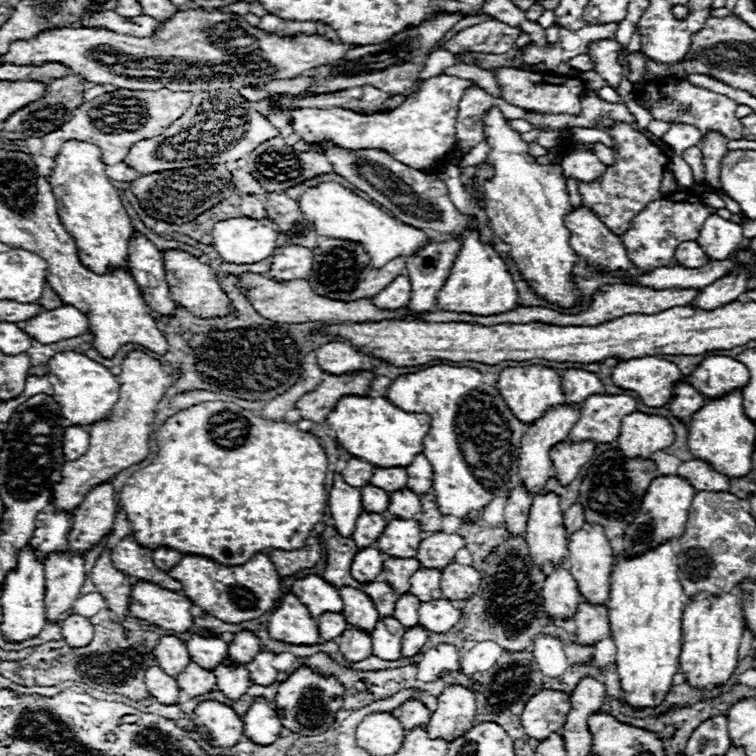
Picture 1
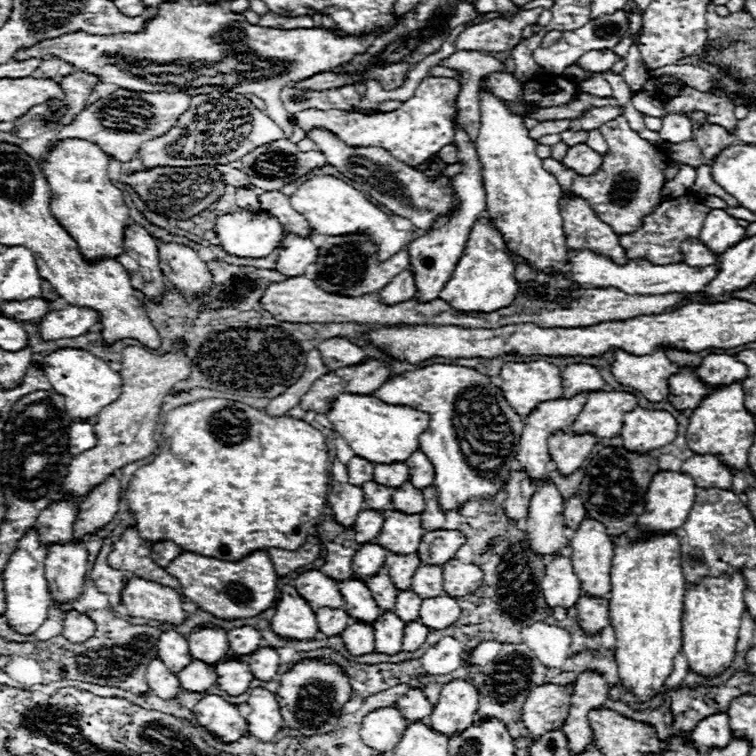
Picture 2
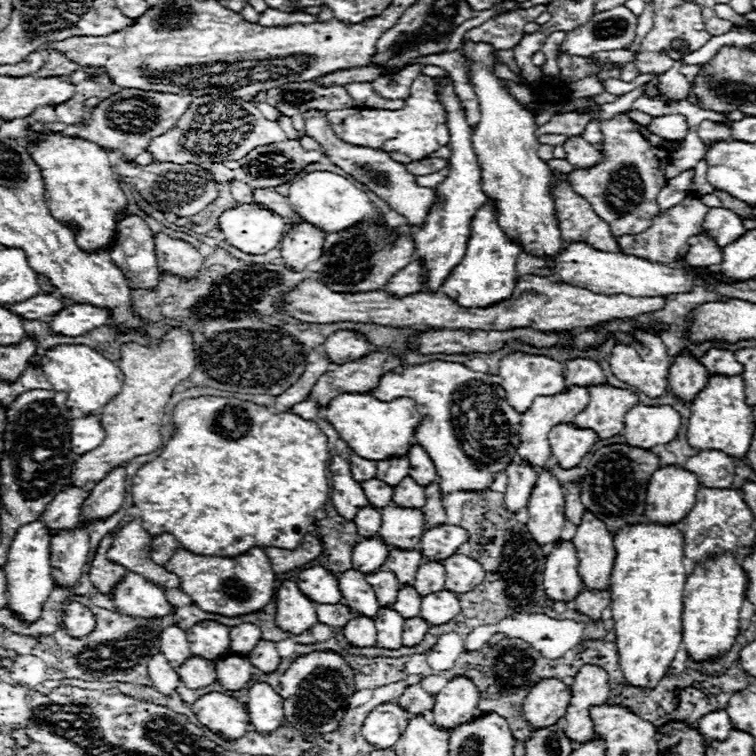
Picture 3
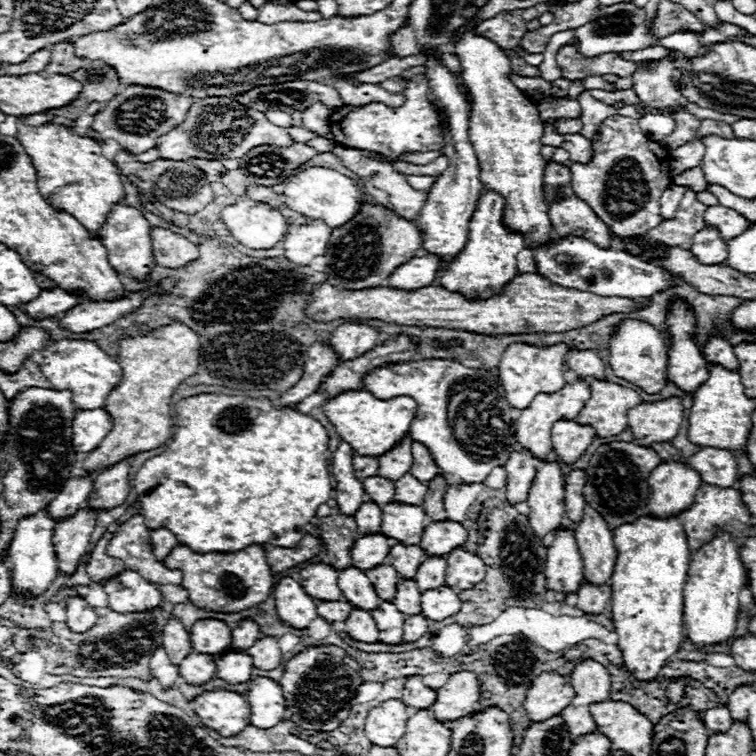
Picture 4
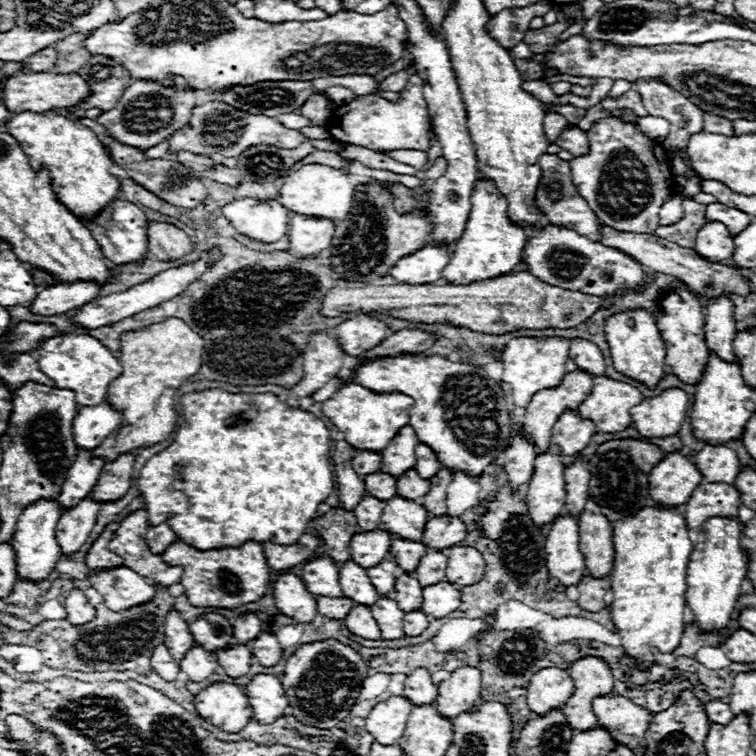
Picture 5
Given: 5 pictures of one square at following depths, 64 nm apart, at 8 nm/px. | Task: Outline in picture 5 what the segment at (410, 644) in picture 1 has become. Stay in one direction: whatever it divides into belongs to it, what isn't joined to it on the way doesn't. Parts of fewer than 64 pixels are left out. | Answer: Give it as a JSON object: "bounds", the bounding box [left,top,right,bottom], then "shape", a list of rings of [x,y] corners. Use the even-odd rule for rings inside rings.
{"bounds":[404,610,430,636],"shape":[[[418,610],[418,612],[406,612],[404,616],[404,634],[406,636],[420,636],[430,624],[430,618]]]}

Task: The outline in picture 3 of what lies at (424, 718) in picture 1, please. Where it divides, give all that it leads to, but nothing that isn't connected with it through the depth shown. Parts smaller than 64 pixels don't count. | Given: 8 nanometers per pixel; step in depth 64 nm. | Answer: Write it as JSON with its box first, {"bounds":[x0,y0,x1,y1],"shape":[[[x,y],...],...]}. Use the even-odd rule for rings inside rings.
{"bounds":[396,684,434,716],"shape":[[[416,684],[416,686],[408,686],[404,694],[396,700],[396,704],[412,716],[420,716],[422,712],[432,710],[434,698],[420,684]]]}

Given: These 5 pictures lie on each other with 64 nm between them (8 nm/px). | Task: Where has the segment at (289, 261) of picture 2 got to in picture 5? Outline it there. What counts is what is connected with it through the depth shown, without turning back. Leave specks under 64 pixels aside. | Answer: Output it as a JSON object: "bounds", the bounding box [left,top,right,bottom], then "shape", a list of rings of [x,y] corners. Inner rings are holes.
{"bounds":[288,214,334,258],"shape":[[[296,214],[290,220],[288,228],[288,252],[296,258],[314,258],[322,250],[330,248],[330,240],[334,236],[334,222],[330,220],[314,220],[310,216]]]}

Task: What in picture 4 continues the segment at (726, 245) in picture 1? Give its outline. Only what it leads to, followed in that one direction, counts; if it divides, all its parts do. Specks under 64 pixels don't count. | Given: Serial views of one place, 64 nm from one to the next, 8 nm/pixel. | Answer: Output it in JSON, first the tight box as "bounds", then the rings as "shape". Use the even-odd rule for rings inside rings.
{"bounds":[704,206,748,240],"shape":[[[708,206],[708,210],[704,212],[704,220],[708,226],[718,228],[722,240],[732,240],[748,228],[748,220],[744,216],[724,206]]]}

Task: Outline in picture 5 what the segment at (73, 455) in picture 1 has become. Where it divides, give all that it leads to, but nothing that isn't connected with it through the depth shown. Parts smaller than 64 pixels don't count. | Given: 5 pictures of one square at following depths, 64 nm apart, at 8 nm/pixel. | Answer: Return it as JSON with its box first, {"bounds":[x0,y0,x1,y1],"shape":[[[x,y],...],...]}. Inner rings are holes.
{"bounds":[72,402,122,450],"shape":[[[102,402],[98,406],[84,406],[74,418],[72,432],[74,444],[82,450],[94,450],[114,432],[122,422],[122,414],[116,412],[110,404]]]}

